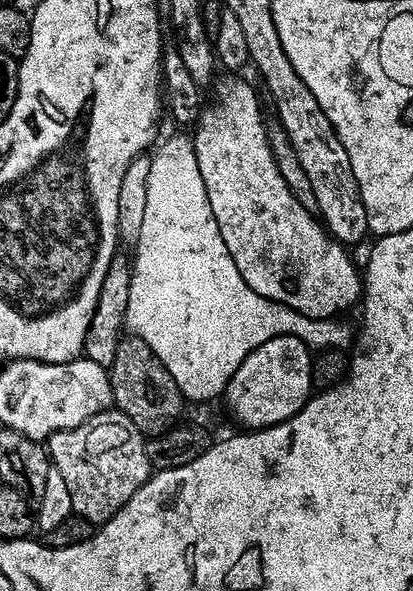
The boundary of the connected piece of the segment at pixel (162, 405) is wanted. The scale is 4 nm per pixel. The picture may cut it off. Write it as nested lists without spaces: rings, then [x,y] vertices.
[[[130,334],[123,335],[116,346],[116,358],[108,366],[110,374],[110,385],[114,395],[113,407],[119,408],[121,415],[134,424],[144,434],[157,434],[166,431],[179,419],[184,405],[182,391],[176,386],[172,374],[158,361],[154,351],[136,342],[135,337]]]

